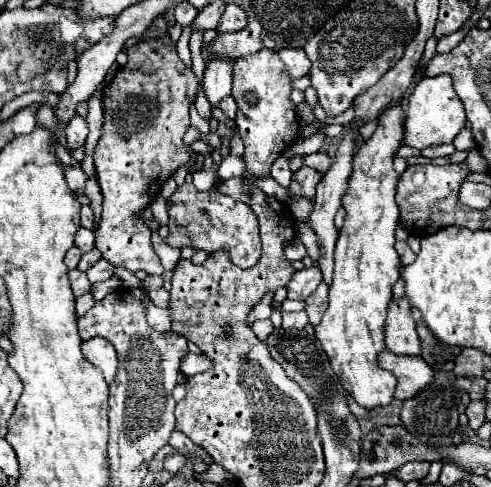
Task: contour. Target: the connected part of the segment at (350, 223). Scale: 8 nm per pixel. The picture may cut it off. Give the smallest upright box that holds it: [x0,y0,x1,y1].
[316,105,404,409]

